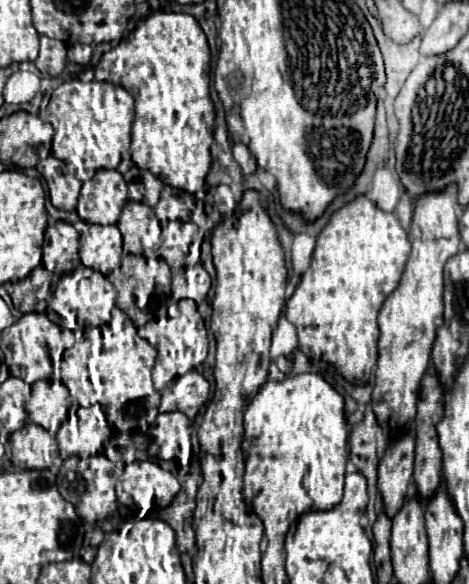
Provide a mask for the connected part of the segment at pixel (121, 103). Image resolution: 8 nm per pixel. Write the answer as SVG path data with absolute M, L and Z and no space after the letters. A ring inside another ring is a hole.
M70 80L60 84L50 98L44 117L54 126L52 154L74 168L78 180L90 180L98 168L118 168L122 152L130 155L134 98L122 86L110 82Z

